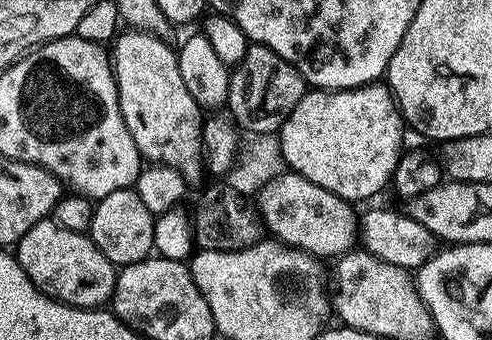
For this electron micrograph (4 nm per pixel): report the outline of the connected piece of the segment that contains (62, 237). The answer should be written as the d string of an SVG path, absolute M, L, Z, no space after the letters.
M48 217L42 219L37 225L33 225L33 229L29 229L29 233L25 233L25 237L21 237L17 244L17 258L21 269L25 269L25 273L33 281L33 285L40 287L44 293L51 296L52 299L58 299L61 303L67 303L70 307L89 307L99 309L110 300L111 295L115 292L115 277L117 274L116 264L109 261L109 257L105 257L105 253L101 253L101 249L97 249L97 245L84 232L74 231L73 229L65 229L60 223L56 223L54 218Z

